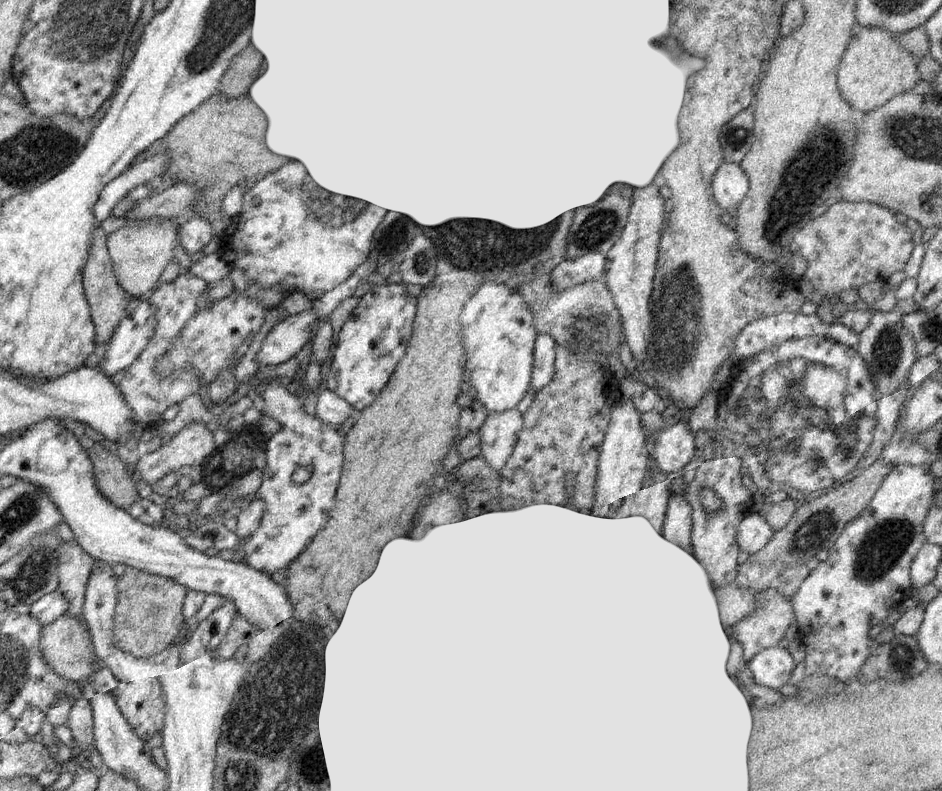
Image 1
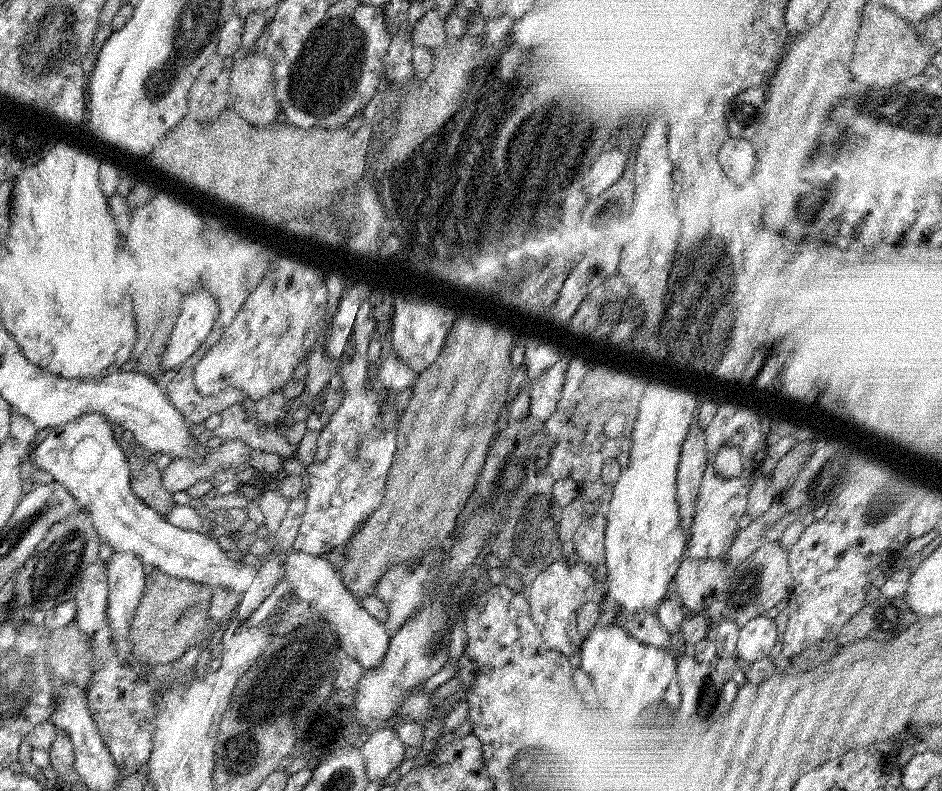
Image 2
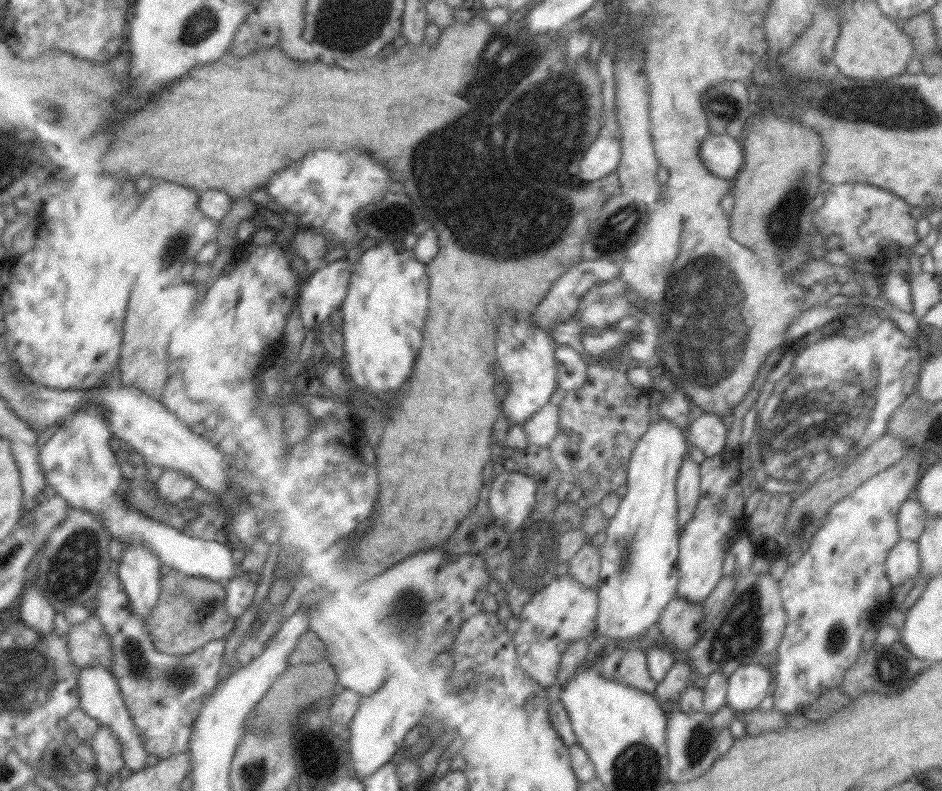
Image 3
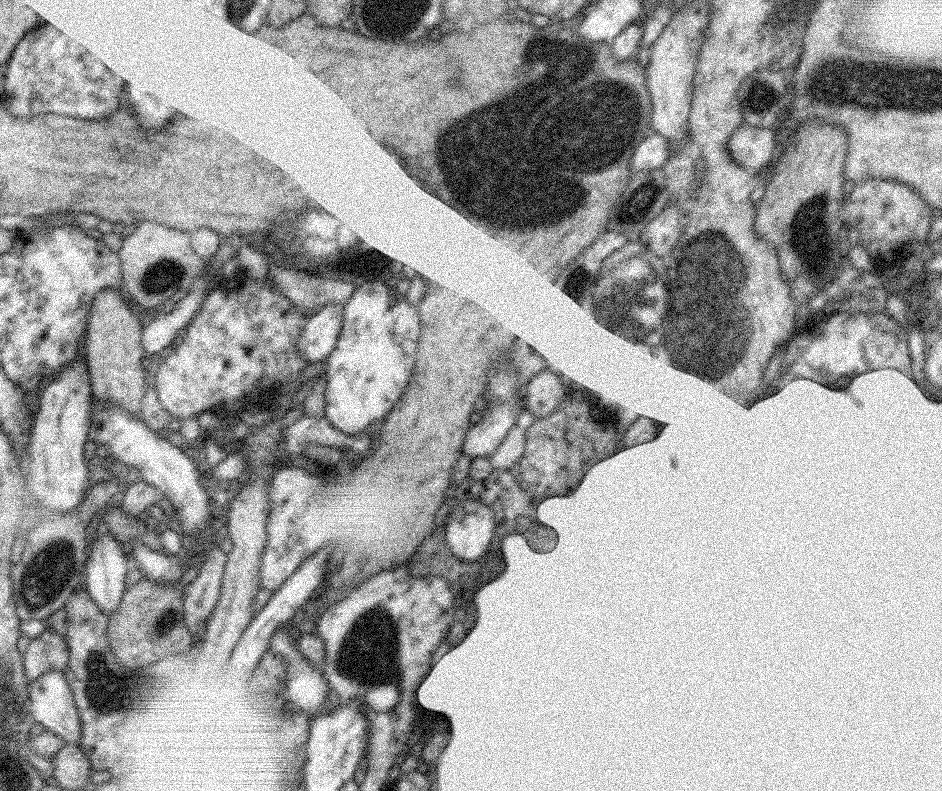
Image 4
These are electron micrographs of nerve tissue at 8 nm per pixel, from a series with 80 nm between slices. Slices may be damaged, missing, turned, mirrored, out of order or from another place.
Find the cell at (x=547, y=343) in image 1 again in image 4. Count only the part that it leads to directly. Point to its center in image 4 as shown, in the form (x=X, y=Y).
(x=546, y=393)

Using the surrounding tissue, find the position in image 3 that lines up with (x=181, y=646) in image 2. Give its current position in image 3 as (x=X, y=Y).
(x=202, y=642)

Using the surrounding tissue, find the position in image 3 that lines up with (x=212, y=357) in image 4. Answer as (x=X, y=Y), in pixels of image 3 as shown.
(x=229, y=324)

